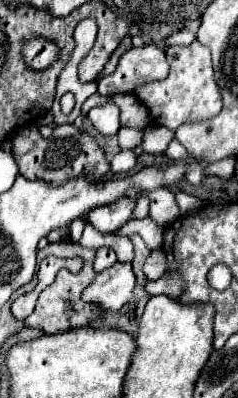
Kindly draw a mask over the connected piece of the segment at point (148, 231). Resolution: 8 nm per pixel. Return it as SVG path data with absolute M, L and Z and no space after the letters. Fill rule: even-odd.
M143 218L143 220L127 222L127 226L123 230L119 230L117 234L125 234L125 236L139 234L149 250L161 250L163 248L163 232L165 232L163 226L155 224L151 218Z

